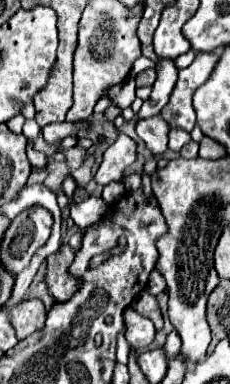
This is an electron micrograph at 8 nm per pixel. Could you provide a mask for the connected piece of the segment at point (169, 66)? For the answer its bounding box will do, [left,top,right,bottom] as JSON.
[138,58,178,116]

